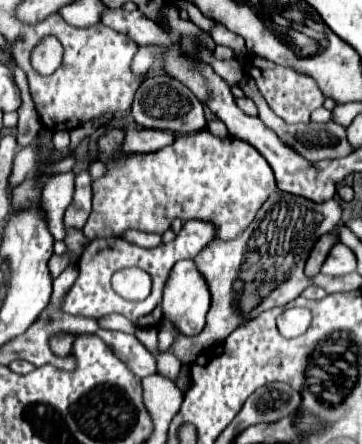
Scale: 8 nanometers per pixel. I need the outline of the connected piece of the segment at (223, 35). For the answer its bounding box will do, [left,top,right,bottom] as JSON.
[210,22,246,58]

